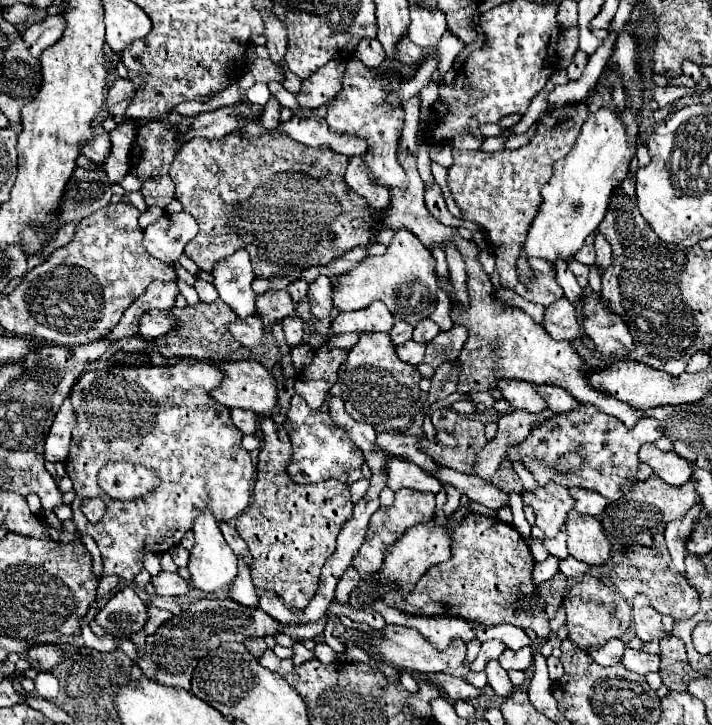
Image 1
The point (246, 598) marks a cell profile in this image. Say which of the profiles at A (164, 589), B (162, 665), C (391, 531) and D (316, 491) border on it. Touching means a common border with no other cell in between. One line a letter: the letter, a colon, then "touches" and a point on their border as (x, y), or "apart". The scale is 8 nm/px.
A: apart
B: touches (241, 603)
C: apart
D: touches (251, 578)

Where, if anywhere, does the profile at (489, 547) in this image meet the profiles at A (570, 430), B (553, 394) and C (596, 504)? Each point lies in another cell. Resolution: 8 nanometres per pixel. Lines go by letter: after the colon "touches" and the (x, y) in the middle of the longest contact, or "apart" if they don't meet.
A: apart
B: apart
C: apart

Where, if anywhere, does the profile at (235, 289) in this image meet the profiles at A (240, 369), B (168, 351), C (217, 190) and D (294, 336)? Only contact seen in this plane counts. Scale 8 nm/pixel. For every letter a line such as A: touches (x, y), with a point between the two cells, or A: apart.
A: apart
B: touches (229, 307)
C: touches (234, 253)
D: apart

